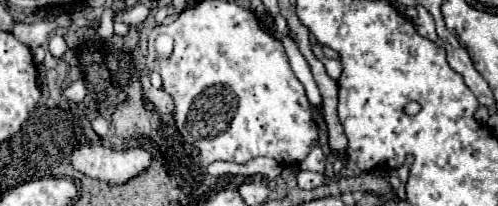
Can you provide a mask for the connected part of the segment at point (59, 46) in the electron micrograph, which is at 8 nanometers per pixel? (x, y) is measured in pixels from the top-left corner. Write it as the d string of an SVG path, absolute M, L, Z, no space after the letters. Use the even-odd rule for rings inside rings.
M53 36L49 40L49 50L53 56L60 58L68 50L68 46L62 36Z

